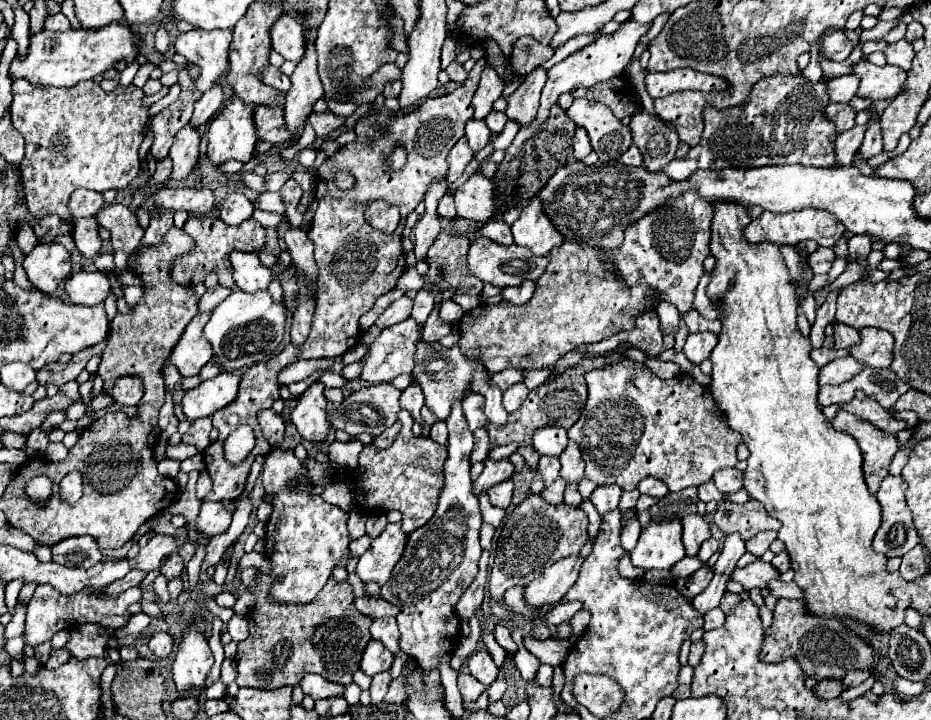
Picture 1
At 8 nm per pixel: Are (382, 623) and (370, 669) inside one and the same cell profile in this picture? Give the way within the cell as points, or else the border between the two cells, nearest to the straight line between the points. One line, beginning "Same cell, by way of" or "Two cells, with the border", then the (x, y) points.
Two cells, with the border (372, 639), (377, 639), (380, 643), (383, 643), (383, 646), (387, 647), (394, 657)

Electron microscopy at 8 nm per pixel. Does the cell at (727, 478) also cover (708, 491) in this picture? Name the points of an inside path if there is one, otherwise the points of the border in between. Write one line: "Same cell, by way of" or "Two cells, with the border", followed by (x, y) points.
Two cells, with the border (712, 481), (715, 483), (715, 486), (721, 492), (723, 492), (723, 494), (726, 495)

